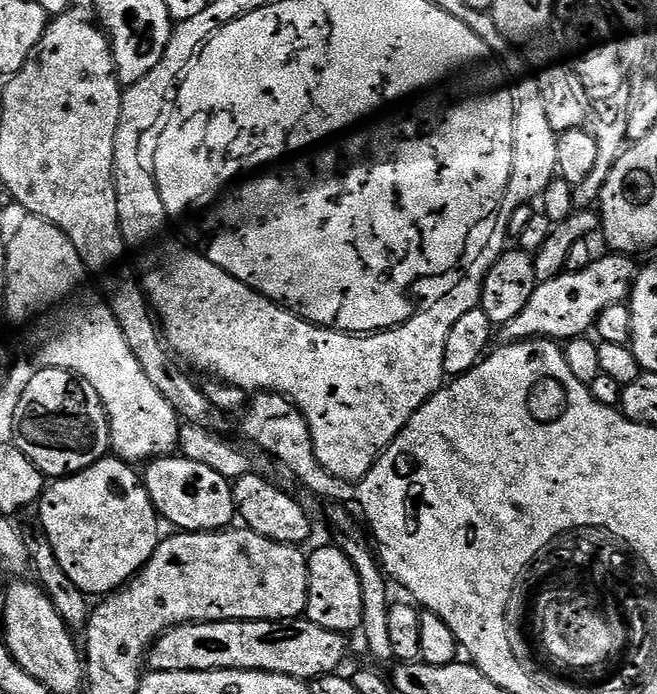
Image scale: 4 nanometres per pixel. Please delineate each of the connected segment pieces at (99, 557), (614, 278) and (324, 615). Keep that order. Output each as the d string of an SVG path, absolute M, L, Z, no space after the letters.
M119 458L99 460L94 462L94 466L75 472L72 476L53 479L38 501L39 524L49 535L62 570L74 585L92 598L100 598L123 588L147 564L162 539L161 517L148 497L141 473L132 468L135 467L129 461Z
M607 255L601 260L600 257L593 259L592 263L577 272L565 270L553 280L539 281L534 294L530 294L530 302L522 306L522 314L518 314L518 318L510 318L510 322L502 326L503 339L511 342L543 338L567 342L576 336L591 333L606 306L627 301L632 290L632 279L638 271L638 264L631 255Z
M338 546L320 548L308 556L308 611L306 618L331 632L355 633L362 622L362 582L358 570Z

